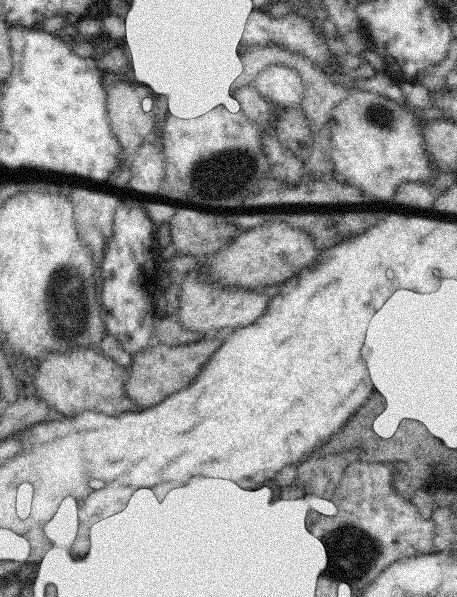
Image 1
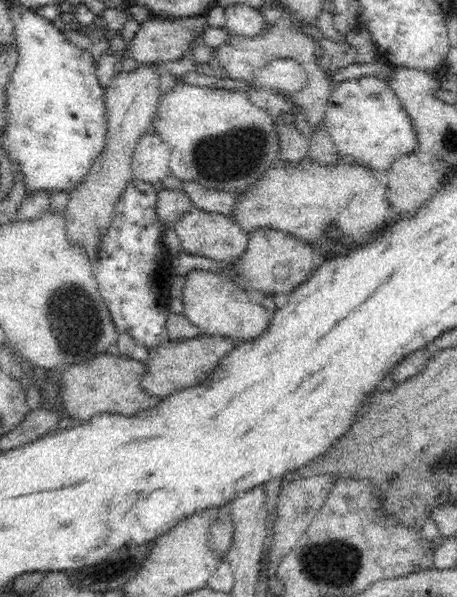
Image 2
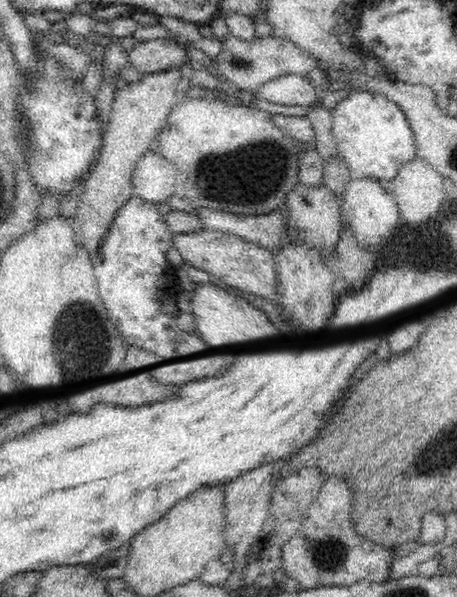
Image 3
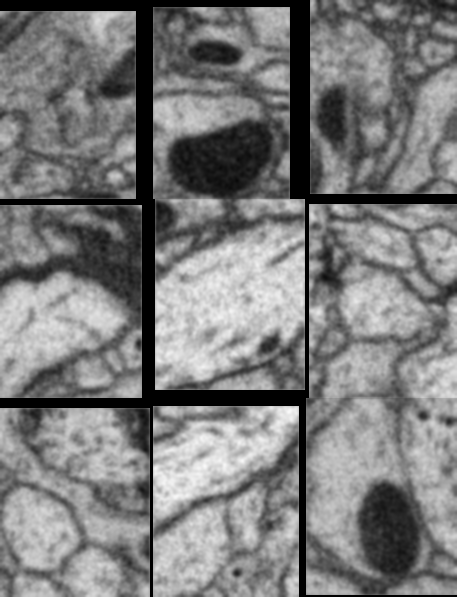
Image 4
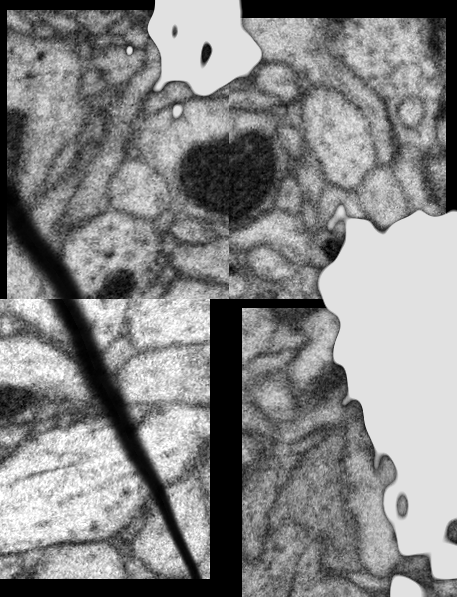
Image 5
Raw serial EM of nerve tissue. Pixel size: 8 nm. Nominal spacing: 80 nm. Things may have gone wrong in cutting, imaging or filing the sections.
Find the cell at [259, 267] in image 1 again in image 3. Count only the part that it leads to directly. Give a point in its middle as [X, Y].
[305, 289]

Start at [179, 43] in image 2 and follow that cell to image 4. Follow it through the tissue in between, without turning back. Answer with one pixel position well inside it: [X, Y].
[433, 52]

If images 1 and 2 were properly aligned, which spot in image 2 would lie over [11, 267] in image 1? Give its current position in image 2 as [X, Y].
[6, 289]

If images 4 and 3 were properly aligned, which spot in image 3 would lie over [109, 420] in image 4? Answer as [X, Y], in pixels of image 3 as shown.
[432, 20]

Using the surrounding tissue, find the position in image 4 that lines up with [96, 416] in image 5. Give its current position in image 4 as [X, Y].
[245, 238]

